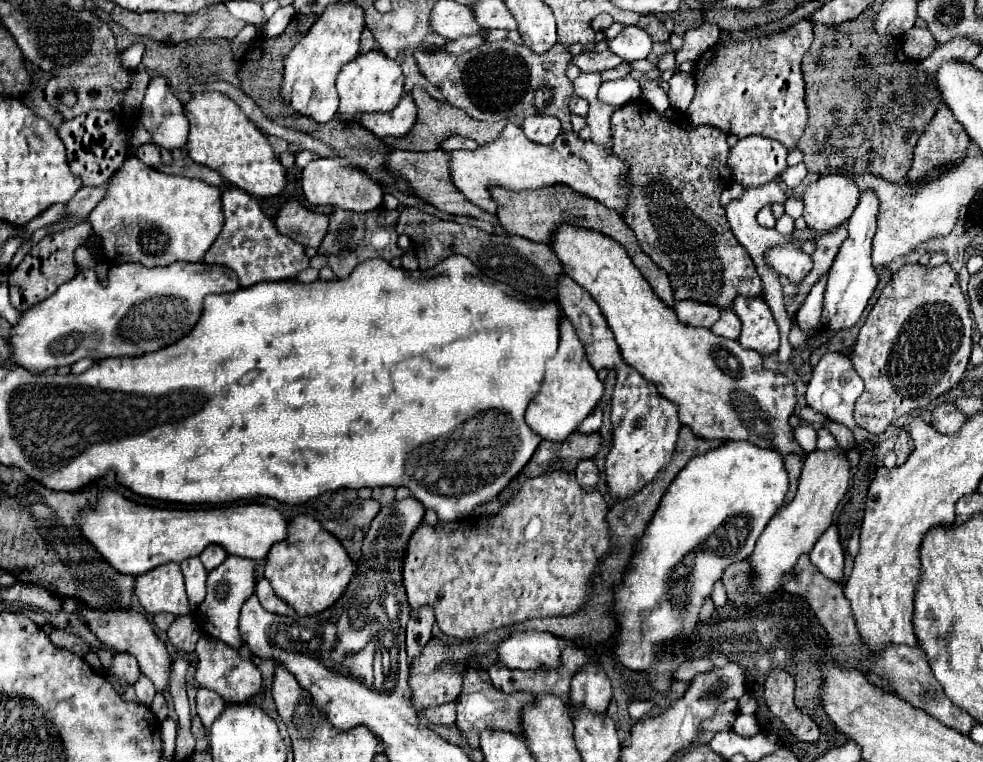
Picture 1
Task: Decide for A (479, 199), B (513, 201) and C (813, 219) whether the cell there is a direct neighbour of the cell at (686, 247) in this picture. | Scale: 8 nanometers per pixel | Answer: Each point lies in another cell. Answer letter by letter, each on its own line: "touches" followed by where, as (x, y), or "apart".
A: touches (624, 175)
B: touches (649, 255)
C: apart

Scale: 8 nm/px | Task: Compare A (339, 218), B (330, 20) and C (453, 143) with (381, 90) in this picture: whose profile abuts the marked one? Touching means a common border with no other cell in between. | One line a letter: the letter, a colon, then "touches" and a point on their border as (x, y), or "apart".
A: apart
B: touches (336, 81)
C: apart

